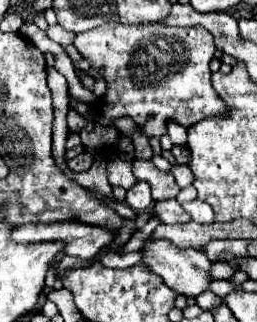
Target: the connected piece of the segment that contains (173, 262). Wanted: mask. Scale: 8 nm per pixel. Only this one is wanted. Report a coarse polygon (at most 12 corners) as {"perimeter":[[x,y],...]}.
{"perimeter":[[145,241],[143,265],[185,297],[209,289],[199,249]]}

